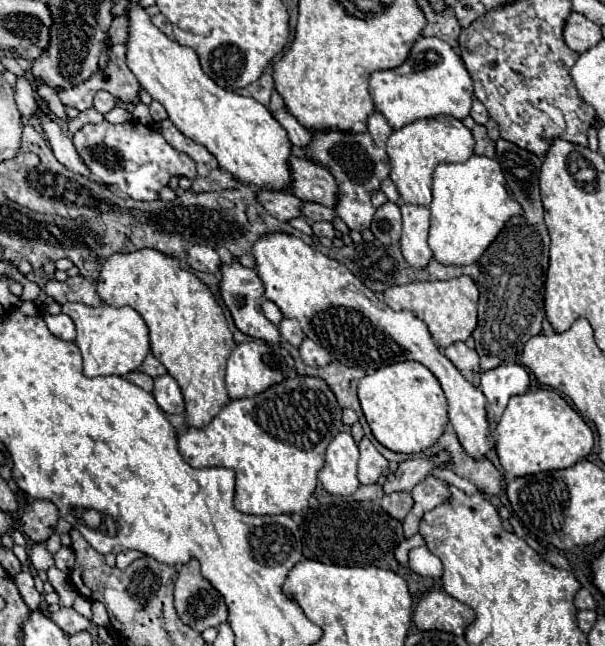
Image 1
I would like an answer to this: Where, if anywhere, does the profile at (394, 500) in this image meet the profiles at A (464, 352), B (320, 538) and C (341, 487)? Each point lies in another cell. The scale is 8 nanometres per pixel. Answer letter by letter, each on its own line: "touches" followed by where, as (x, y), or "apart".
A: apart
B: touches (388, 513)
C: apart

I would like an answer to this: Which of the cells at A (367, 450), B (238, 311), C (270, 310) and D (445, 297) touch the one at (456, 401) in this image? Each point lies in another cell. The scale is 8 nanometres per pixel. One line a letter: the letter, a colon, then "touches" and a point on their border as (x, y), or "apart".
A: apart
B: touches (260, 280)
C: touches (276, 306)
D: touches (420, 320)

